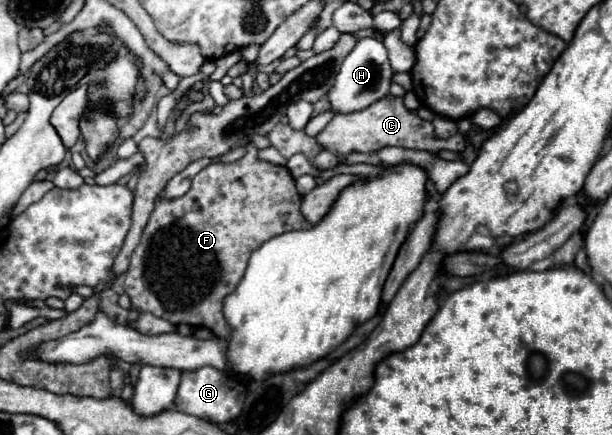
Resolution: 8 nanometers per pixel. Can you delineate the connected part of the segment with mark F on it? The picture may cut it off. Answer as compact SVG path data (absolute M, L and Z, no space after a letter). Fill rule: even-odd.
M247 144L247 152L233 164L209 164L191 182L187 194L167 200L157 198L155 210L143 228L141 242L131 256L129 270L125 272L125 294L131 298L133 308L139 312L151 312L171 324L189 324L209 328L217 338L229 336L229 326L223 318L223 298L231 294L245 274L247 260L255 248L283 232L301 230L311 226L301 214L301 194L295 188L295 180L285 166L275 166L257 160L257 148Z

